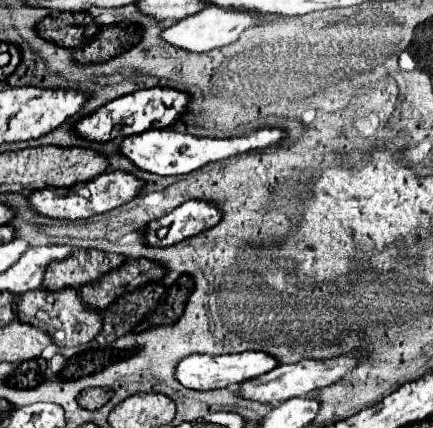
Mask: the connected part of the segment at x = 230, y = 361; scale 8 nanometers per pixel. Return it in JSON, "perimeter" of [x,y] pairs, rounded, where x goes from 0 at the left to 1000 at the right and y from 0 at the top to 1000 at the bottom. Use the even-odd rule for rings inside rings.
{"perimeter":[[[566,820],[566,825],[538,825],[538,829],[460,829],[460,825],[446,825],[446,829],[436,829],[409,848],[404,886],[432,909],[478,914],[478,909],[501,909],[501,904],[557,900],[557,890],[598,881],[603,871],[617,871],[630,857],[640,857],[640,839],[621,834],[607,820]]]}

